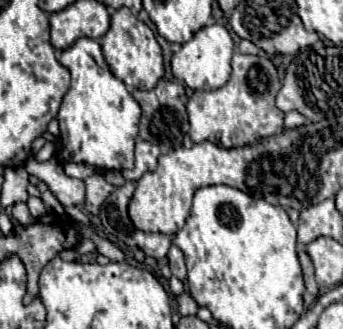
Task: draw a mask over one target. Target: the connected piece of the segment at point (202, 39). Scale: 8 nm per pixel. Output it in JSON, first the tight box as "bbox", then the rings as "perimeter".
{"bbox":[170,23,234,91],"perimeter":[[[218,23],[206,25],[198,33],[194,33],[194,37],[172,55],[172,61],[170,61],[172,75],[176,81],[184,83],[186,87],[190,87],[194,91],[220,89],[230,77],[232,51],[234,51],[234,41],[232,41],[230,33],[226,31],[226,27],[218,25]]]}

